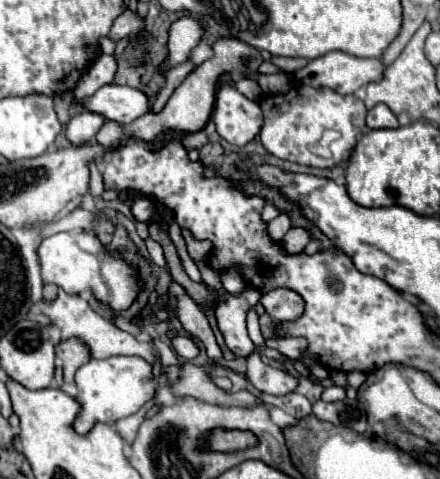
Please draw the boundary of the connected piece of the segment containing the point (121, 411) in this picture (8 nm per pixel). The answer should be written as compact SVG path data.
M109 357L109 359L89 359L75 373L75 385L79 389L75 401L79 403L79 413L73 421L73 429L79 435L87 435L95 423L115 423L123 417L133 415L141 409L155 393L153 371L135 357Z

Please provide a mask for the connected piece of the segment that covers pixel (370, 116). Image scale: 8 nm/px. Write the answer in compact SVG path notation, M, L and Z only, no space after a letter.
M379 103L367 113L367 127L369 129L395 129L399 127L399 123L397 123L397 117L391 113L391 109Z

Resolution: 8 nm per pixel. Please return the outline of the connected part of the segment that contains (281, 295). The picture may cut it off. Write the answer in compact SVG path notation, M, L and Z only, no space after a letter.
M277 287L261 293L261 303L265 311L277 321L295 321L305 311L303 297L287 287Z

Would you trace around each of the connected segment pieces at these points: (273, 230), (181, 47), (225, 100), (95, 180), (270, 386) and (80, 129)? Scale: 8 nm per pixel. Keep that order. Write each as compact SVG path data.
M281 213L275 219L267 223L267 232L277 243L281 243L283 237L291 228L291 219L287 213Z
M183 17L171 25L169 31L169 59L167 67L185 63L189 59L191 49L201 41L203 35L203 25L197 19Z
M231 85L219 87L211 119L217 125L217 133L237 147L247 145L263 125L259 105Z
M91 167L91 187L89 187L89 193L91 195L101 195L105 191L103 187L103 177L99 173L97 167Z
M257 353L247 357L247 377L261 393L271 395L287 395L299 385L299 379L295 375L265 365Z
M91 113L75 115L67 125L67 139L71 143L85 143L95 137L95 133L103 123L105 121L99 119L99 115L91 115Z

